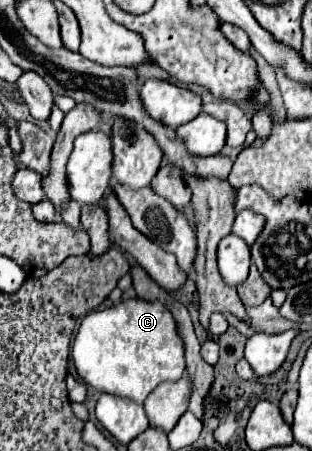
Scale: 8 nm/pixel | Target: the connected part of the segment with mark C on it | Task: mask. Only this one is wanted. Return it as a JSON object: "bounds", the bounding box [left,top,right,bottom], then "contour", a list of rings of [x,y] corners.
{"bounds":[73,300,185,404],"contour":[[[123,300],[107,310],[89,312],[73,342],[73,362],[87,386],[143,404],[159,382],[179,380],[185,372],[185,348],[171,312],[161,302]]]}

